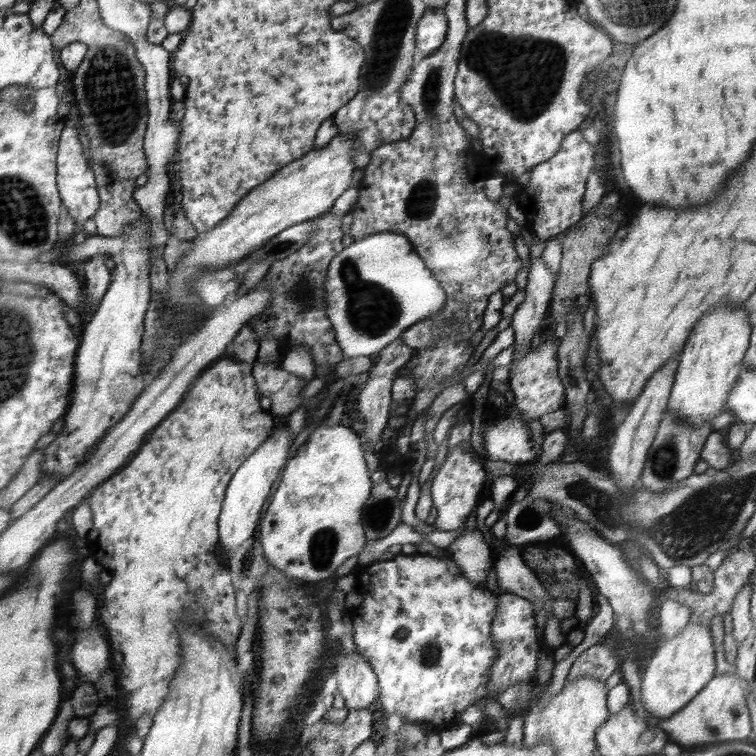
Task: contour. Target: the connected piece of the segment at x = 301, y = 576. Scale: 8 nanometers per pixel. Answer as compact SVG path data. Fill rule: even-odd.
M344 425L316 428L288 461L272 501L265 509L257 538L264 549L264 558L270 566L286 572L294 580L324 580L334 574L342 562L356 556L365 547L366 537L361 518L364 503L371 493L372 482L364 460L364 450L356 433Z

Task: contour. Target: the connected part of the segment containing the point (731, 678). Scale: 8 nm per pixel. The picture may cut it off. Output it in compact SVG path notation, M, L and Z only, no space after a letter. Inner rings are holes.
M737 673L712 677L702 692L674 716L657 722L657 727L668 734L670 741L682 746L708 746L720 744L726 740L742 740L750 734L750 714L746 706L746 684ZM662 722L662 724L660 724Z

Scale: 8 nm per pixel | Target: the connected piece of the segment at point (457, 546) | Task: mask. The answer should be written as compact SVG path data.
M477 526L464 530L452 544L449 544L446 551L471 582L486 582L489 568L494 563L494 556Z

